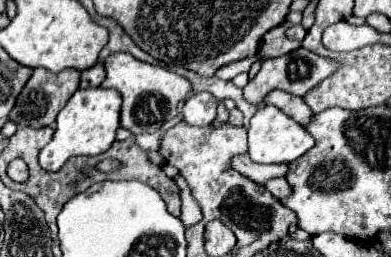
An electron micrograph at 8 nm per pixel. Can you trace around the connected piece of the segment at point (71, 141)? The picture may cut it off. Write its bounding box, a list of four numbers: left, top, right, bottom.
[39,88,121,170]

